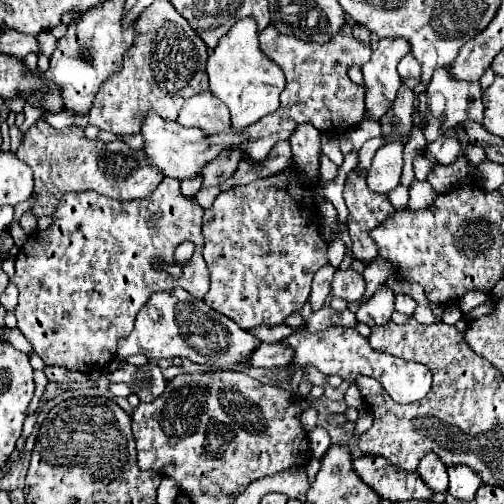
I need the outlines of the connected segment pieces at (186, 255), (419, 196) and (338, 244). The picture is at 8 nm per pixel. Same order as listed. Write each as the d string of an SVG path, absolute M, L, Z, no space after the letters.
M189 241L184 242L176 248L175 256L178 263L178 276L173 277L177 278L182 274L182 265L191 258L194 249L194 244Z
M415 180L411 184L411 190L409 190L409 204L407 204L407 210L425 210L429 206L433 206L435 198L439 194L431 188L429 182L419 182Z
M333 240L329 244L329 264L333 268L339 268L339 264L343 262L343 256L345 256L345 244L341 240Z

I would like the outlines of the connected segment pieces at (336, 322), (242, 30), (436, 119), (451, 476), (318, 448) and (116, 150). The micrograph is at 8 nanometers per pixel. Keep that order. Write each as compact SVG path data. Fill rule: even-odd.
M325 304L321 310L317 310L311 318L305 320L305 328L309 332L319 332L319 330L325 330L329 326L351 326L351 328L355 328L357 318L355 318L355 314L351 310L337 312L329 304Z
M239 20L209 52L207 74L211 92L229 108L231 112L231 128L241 130L263 116L275 112L279 108L279 94L285 88L285 76L277 70L277 64L269 64L259 50L257 26L253 20Z
M441 68L437 74L433 74L429 88L427 88L427 114L425 114L425 126L423 126L427 146L431 142L435 142L439 136L443 136L447 130L455 128L457 124L461 124L465 120L473 120L479 124L483 122L481 86L453 80L453 78L449 78L449 70Z
M463 464L449 466L447 474L449 480L447 492L459 500L467 500L467 502L473 500L479 486L483 486L483 480L479 478L479 474Z
M315 427L308 432L309 449L313 458L321 459L331 444L329 433L326 429Z
M37 120L37 124L29 128L25 140L17 150L17 158L33 170L33 212L37 216L53 214L65 192L93 190L115 200L137 200L149 196L165 178L165 174L159 168L153 168L149 164L149 160L143 156L143 150L133 150L121 140L115 140L113 144L87 140L81 128L69 126L63 130L55 130L45 120Z

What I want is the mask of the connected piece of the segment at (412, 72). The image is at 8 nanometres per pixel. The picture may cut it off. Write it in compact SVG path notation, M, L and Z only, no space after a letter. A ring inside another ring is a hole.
M411 54L399 62L399 76L401 78L419 78L421 76L421 66Z

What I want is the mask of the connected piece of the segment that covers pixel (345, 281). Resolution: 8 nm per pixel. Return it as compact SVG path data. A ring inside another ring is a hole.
M337 270L333 284L331 284L331 294L337 298L343 298L347 302L361 300L365 294L365 280L359 272L355 270Z

